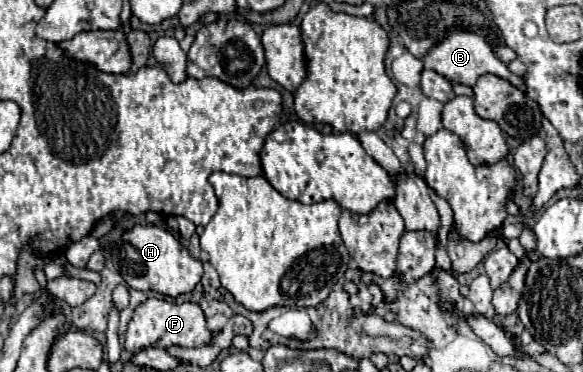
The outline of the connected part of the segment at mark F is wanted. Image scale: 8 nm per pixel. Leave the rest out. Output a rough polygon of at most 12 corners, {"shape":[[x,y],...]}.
{"shape":[[148,298],[124,348],[196,348],[212,332],[198,304]]}

